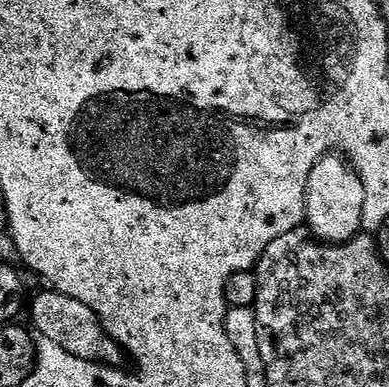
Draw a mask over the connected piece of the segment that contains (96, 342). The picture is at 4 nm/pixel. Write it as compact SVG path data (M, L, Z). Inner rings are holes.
M47 292L40 294L36 299L31 299L30 314L32 310L32 322L35 333L49 338L51 345L58 350L64 350L70 356L81 358L87 362L97 362L106 366L119 367L121 365L122 351L120 345L114 341L104 330L100 317L82 300L74 300L65 294Z

